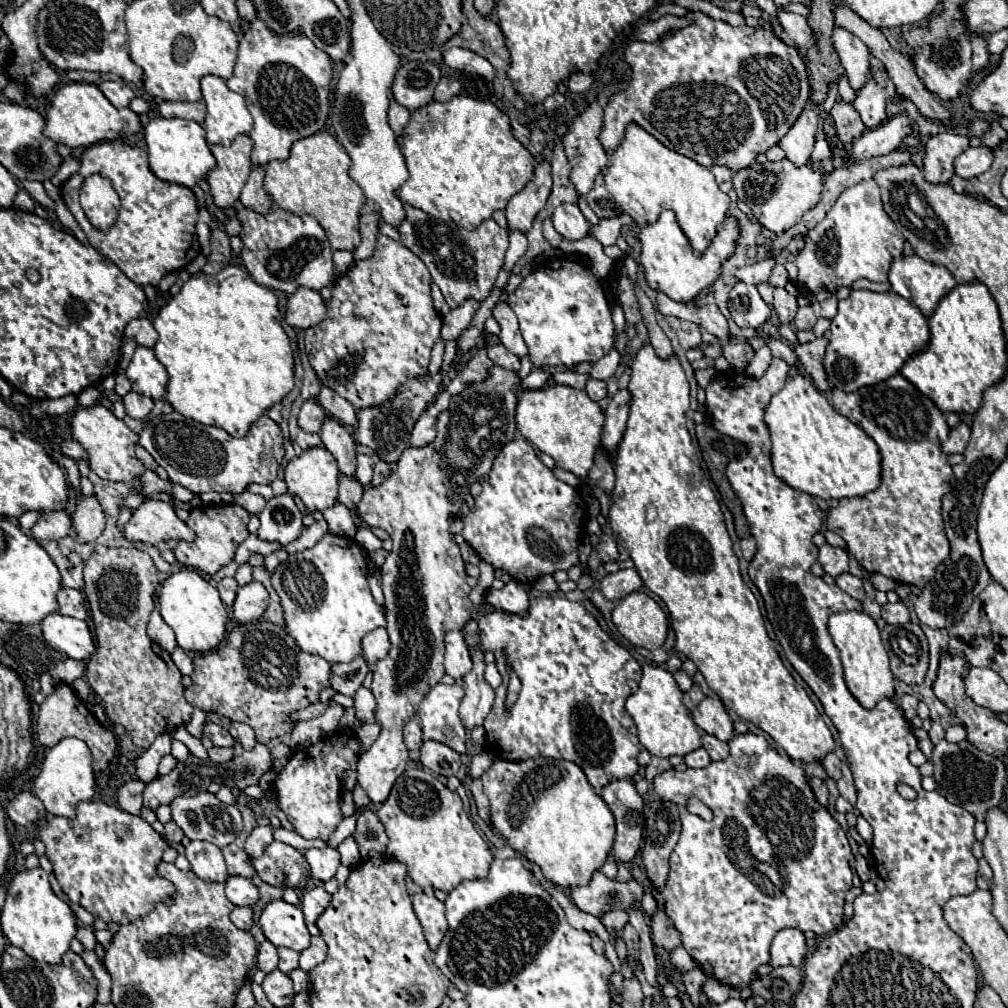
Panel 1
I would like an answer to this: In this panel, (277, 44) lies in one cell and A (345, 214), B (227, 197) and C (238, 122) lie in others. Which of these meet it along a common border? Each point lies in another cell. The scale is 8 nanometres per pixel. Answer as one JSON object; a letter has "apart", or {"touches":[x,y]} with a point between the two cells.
{"A":{"touches":[291,146]},"B":{"touches":[252,148]},"C":{"touches":[245,103]}}

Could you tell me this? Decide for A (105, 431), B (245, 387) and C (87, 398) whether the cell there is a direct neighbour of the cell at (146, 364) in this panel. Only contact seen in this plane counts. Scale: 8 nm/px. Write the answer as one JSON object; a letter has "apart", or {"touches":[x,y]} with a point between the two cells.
{"A":"apart","B":{"touches":[164,368]},"C":"apart"}

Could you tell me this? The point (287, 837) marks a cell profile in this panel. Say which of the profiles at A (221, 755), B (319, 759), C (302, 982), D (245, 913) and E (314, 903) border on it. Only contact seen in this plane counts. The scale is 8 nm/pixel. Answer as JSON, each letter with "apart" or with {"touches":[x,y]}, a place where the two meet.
{"A":"apart","B":{"touches":[307,838]},"C":"apart","D":"apart","E":"apart"}

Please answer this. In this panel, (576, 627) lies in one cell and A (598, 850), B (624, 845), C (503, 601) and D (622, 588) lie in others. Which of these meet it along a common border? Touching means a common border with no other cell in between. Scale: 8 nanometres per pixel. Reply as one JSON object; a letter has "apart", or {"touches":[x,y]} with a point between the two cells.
{"A":{"touches":[557,759]},"B":{"touches":[615,780]},"C":{"touches":[516,613]},"D":"apart"}

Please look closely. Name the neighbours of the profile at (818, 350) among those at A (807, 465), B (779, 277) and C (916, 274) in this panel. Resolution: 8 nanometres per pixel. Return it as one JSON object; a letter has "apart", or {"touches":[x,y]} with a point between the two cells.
{"A":{"touches":[812,382]},"B":"apart","C":"apart"}

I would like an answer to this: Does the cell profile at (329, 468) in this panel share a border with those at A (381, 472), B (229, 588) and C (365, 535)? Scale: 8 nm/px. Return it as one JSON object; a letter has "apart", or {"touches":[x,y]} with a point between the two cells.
{"A":"apart","B":"apart","C":"apart"}

